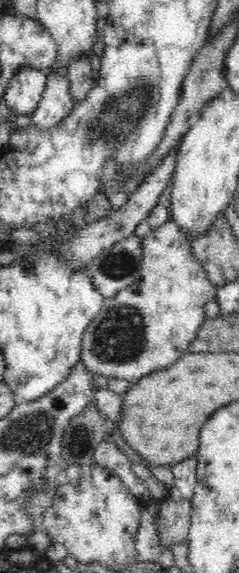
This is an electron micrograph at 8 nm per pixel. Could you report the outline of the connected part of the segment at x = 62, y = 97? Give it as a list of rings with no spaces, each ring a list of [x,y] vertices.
[[[50,71],[40,103],[32,112],[32,123],[39,129],[48,129],[59,124],[74,105],[69,88],[70,82],[67,77]]]

